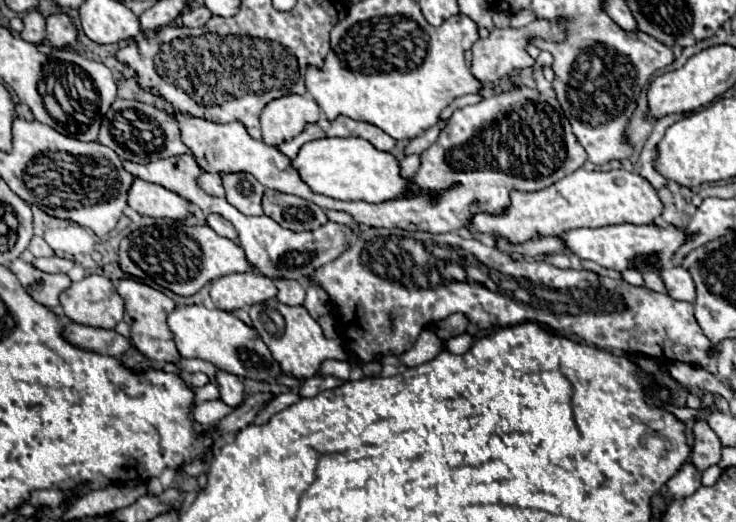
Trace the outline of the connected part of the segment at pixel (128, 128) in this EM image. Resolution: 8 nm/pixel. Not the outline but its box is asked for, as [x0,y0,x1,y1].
[97,100,187,164]

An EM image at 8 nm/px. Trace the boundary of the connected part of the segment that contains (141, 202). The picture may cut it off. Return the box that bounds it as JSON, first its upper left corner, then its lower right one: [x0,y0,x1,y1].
[129,178,191,220]

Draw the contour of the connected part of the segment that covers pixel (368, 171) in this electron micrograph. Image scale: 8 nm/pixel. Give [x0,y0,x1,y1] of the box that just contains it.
[291,138,409,202]

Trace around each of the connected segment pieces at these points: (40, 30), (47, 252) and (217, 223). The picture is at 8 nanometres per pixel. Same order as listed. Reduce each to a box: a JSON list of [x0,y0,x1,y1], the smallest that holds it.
[[21,12,45,44],[29,236,53,256],[207,214,237,240]]

